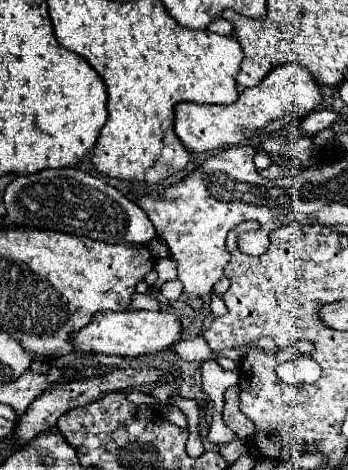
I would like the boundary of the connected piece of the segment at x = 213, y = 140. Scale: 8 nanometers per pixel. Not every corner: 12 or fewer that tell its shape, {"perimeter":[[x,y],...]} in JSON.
{"perimeter":[[302,64],[276,66],[234,104],[180,102],[190,152],[276,133],[306,118],[320,86]]}

